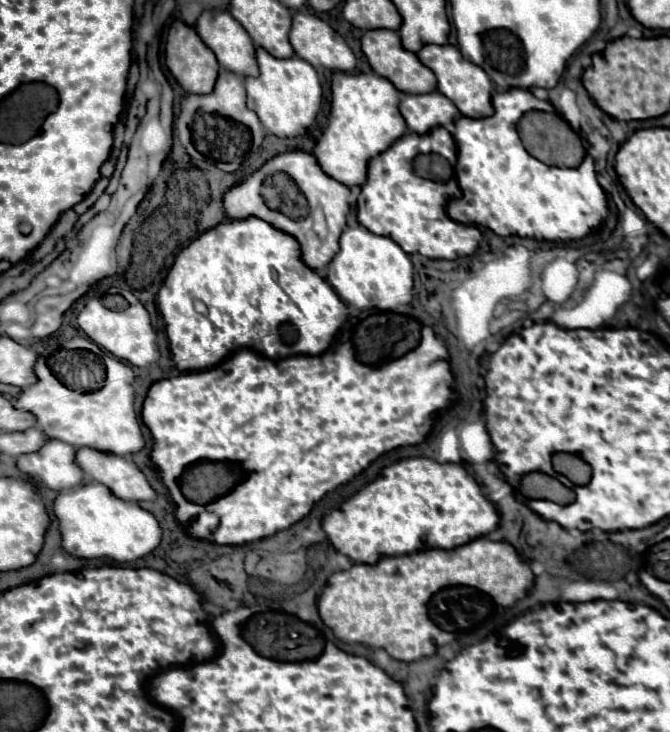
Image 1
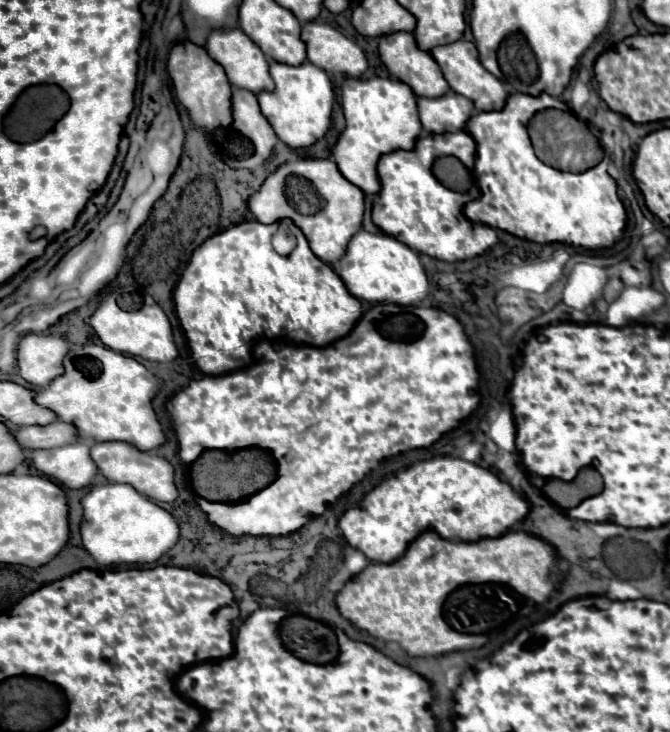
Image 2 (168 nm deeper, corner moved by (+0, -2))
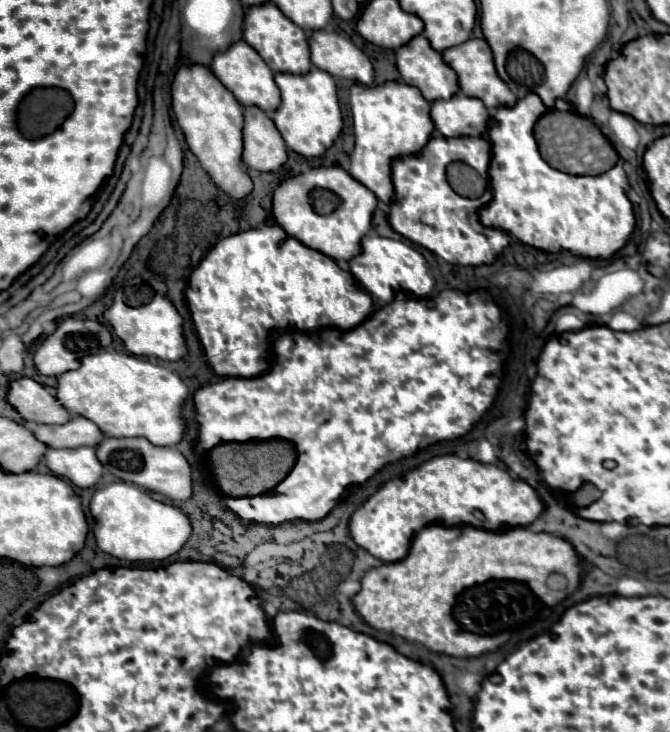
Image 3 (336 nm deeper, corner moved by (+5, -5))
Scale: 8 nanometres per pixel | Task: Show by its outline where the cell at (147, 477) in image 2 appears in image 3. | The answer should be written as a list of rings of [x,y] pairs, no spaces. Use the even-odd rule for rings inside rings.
[[[105,437],[97,447],[97,457],[103,463],[103,467],[115,477],[139,485],[143,489],[163,493],[171,501],[187,501],[193,495],[191,465],[177,447],[157,447],[143,437]]]

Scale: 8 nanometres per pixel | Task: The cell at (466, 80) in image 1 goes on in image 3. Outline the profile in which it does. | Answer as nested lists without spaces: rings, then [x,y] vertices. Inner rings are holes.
[[[469,39],[461,45],[449,47],[443,51],[443,59],[449,63],[449,67],[457,73],[459,77],[459,85],[461,91],[469,97],[477,97],[485,103],[487,109],[495,109],[495,107],[507,107],[507,105],[515,105],[517,97],[513,95],[513,91],[507,87],[507,83],[495,73],[495,61],[493,61],[493,53],[491,47],[487,45],[485,39]]]

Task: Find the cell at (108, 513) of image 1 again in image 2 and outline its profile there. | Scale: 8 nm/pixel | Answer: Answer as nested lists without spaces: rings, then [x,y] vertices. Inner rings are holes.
[[[102,484],[80,500],[84,516],[80,522],[82,546],[100,564],[150,564],[156,562],[178,540],[176,520],[152,500],[138,494],[130,484]]]

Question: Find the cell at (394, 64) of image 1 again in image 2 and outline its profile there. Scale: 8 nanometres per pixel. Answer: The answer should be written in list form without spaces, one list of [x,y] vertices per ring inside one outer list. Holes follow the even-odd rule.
[[[392,32],[392,34],[380,36],[378,54],[380,54],[382,64],[388,68],[388,72],[394,78],[398,78],[400,82],[408,84],[416,96],[436,98],[436,96],[442,96],[442,94],[446,94],[450,90],[448,82],[444,80],[444,76],[442,76],[442,72],[438,68],[438,64],[434,62],[434,58],[428,52],[418,50],[412,32]]]

